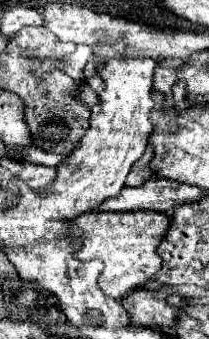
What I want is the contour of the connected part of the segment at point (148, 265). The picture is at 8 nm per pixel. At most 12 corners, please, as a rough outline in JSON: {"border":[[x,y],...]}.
{"border":[[84,213],[78,261],[100,259],[98,287],[122,299],[162,267],[170,217]]}

